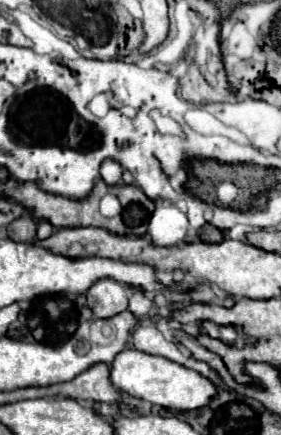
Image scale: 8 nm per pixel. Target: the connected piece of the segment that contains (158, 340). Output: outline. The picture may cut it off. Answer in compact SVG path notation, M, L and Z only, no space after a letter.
M138 323L138 327L134 327L134 331L132 331L132 343L134 343L136 349L140 349L140 351L144 351L148 355L166 357L166 359L170 359L170 361L174 361L178 365L184 365L184 367L200 373L202 377L210 379L218 387L220 395L222 395L222 391L226 393L226 385L218 379L218 375L204 361L196 361L188 353L184 355L174 341L164 339L164 335L154 327L154 323Z

